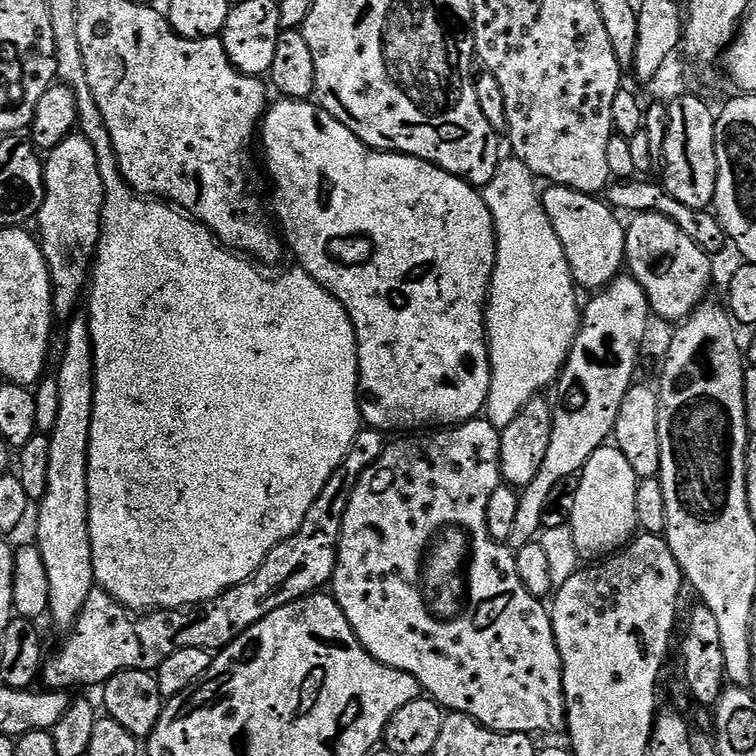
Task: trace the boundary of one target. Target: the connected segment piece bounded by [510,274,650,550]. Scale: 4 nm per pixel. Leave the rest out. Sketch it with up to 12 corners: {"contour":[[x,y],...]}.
{"contour":[[624,274],[582,308],[510,544],[613,435],[650,309]]}

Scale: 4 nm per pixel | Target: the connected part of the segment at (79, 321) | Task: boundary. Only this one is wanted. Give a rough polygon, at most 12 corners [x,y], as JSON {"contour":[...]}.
{"contour":[[67,324],[36,520],[47,611],[76,623],[96,584],[88,455],[96,363]]}

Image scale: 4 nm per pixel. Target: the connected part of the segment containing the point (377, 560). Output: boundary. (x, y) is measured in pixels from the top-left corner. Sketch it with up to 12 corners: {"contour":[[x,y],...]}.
{"contour":[[487,418],[364,468],[331,595],[495,732],[565,727]]}

